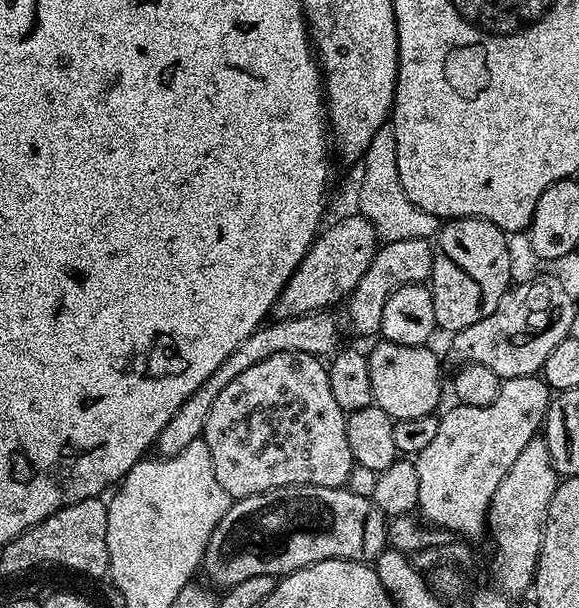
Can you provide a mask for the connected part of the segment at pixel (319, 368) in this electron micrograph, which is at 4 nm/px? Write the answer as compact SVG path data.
M276 352L276 356L268 356L268 360L260 360L260 364L252 364L245 372L240 372L232 384L216 396L215 402L212 403L212 412L208 412L208 420L202 429L201 438L208 444L208 452L212 456L212 464L216 472L216 480L224 492L230 494L231 499L237 500L247 498L260 492L275 490L281 486L327 486L336 488L337 486L346 486L350 474L355 468L352 448L348 448L348 432L346 431L346 411L336 404L332 396L332 384L328 384L328 366L325 361L317 354L308 352Z

